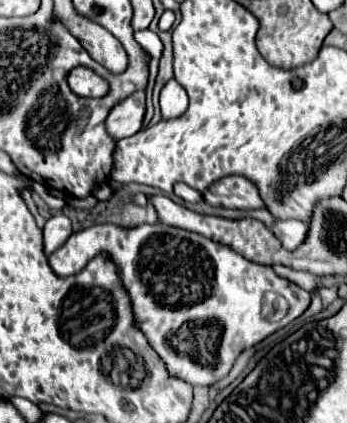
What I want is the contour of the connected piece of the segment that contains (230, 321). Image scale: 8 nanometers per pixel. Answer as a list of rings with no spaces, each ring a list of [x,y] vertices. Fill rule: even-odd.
[[[162,223],[140,225],[136,229],[120,229],[116,225],[96,225],[90,229],[72,233],[70,239],[56,253],[48,257],[48,265],[58,277],[76,275],[100,251],[106,251],[118,263],[122,283],[126,285],[126,291],[130,293],[130,299],[132,299],[138,327],[148,337],[150,345],[162,357],[170,373],[174,373],[176,377],[182,377],[184,381],[192,385],[210,387],[212,383],[224,379],[230,373],[236,357],[244,349],[254,347],[256,343],[266,339],[270,333],[288,325],[298,315],[302,315],[304,309],[310,305],[310,293],[278,277],[270,265],[252,263],[244,259],[240,253],[236,253],[234,249],[228,249],[228,245],[222,245],[198,233],[168,227]],[[266,291],[276,291],[284,295],[290,303],[288,315],[278,323],[270,323],[262,319],[260,315],[260,301]]]

